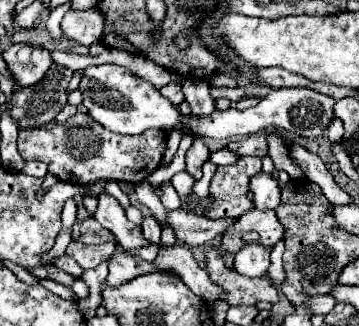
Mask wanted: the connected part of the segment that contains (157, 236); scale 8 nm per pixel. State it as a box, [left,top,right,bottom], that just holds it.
[141,217,161,245]

